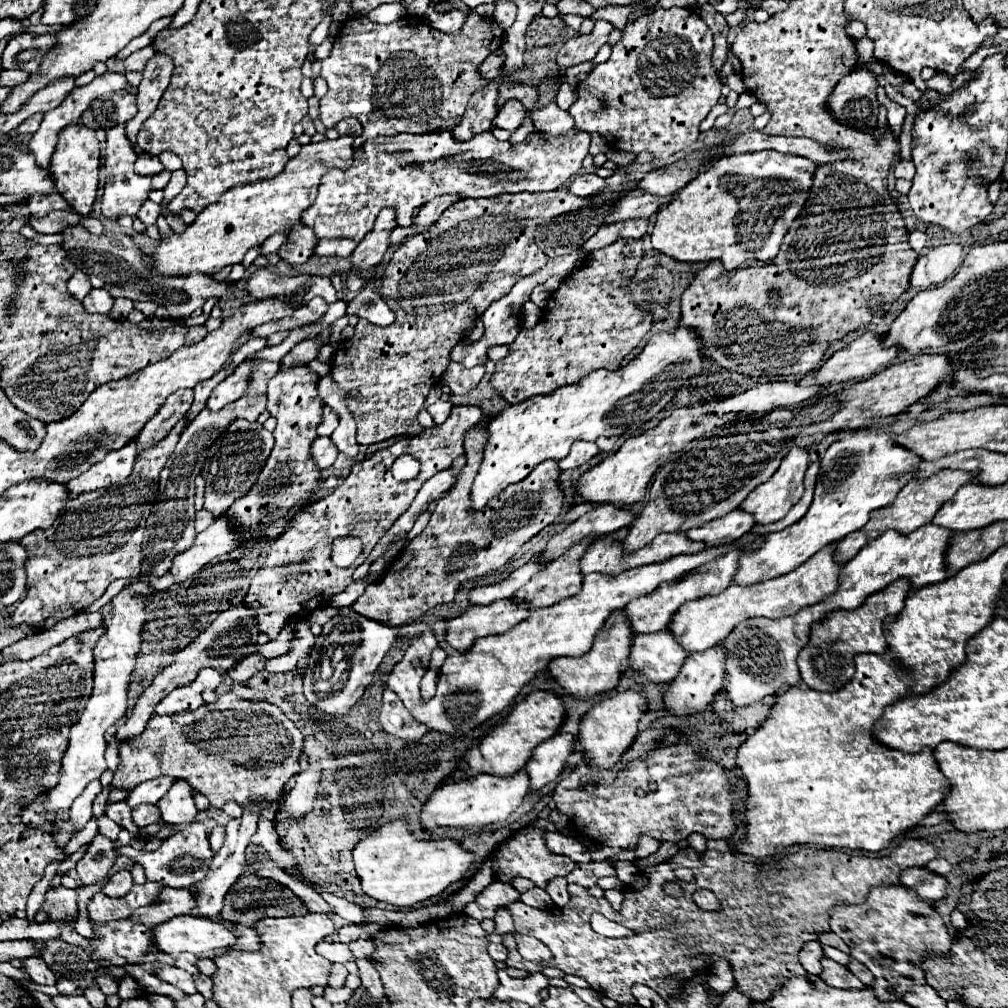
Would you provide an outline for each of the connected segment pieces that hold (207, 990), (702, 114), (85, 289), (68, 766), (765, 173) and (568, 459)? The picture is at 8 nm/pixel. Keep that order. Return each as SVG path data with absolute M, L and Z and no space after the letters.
M198 973L198 975L194 975L194 979L196 979L196 989L198 989L206 999L212 999L212 977Z
M670 7L656 9L652 15L644 15L626 25L622 39L612 47L612 55L606 63L600 63L578 83L578 99L570 107L570 115L578 129L588 133L600 133L610 149L626 153L652 153L658 167L672 163L670 157L694 143L698 137L698 125L706 119L712 107L720 99L724 83L720 81L710 57L712 57L712 31L700 19L696 11Z
M76 271L72 275L72 279L68 279L68 291L78 301L82 301L90 293L90 289L92 289L92 285L90 285L90 281L86 279L86 275L82 271Z
M134 583L126 589L122 589L104 607L106 631L94 647L94 689L86 701L86 707L84 707L78 723L72 725L70 743L62 757L58 783L56 783L56 787L46 791L46 799L42 801L42 807L48 815L68 813L72 801L84 791L84 787L92 779L98 779L102 775L102 771L106 769L104 733L110 725L114 725L126 713L126 693L128 693L130 673L134 669L134 659L136 659L136 655L140 651L140 643L142 643L142 629L144 629L144 621L146 621L144 605L148 601L148 597L136 597L136 595L146 595L146 593L148 593L148 583Z
M778 151L742 153L718 159L702 175L692 179L688 185L672 195L672 201L660 207L656 213L654 231L650 235L652 247L678 261L712 261L720 259L726 269L738 269L746 259L770 261L776 257L782 237L798 217L800 207L812 187L812 175L818 165L796 155L782 155Z
M576 441L570 449L570 453L558 461L558 467L560 471L566 471L566 469L576 469L578 465L590 461L594 455L598 453L598 447L596 443L592 441Z

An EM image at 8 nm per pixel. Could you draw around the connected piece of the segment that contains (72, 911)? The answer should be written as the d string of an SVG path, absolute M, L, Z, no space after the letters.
M52 885L46 891L46 899L42 905L42 911L48 913L48 919L60 921L60 939L66 943L78 945L78 939L84 939L78 935L70 925L72 919L76 919L76 889L68 889L64 885Z

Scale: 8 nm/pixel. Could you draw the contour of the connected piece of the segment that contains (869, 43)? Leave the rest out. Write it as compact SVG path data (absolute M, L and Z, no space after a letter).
M862 37L858 39L858 61L864 63L872 57L872 51L874 51L874 41L868 39L868 37Z

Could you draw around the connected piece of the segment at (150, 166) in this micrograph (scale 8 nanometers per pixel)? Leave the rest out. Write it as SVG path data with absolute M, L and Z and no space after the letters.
M140 153L138 159L136 159L136 173L138 175L156 175L160 173L164 167L162 167L162 161L158 159L158 155L152 155L152 153Z

